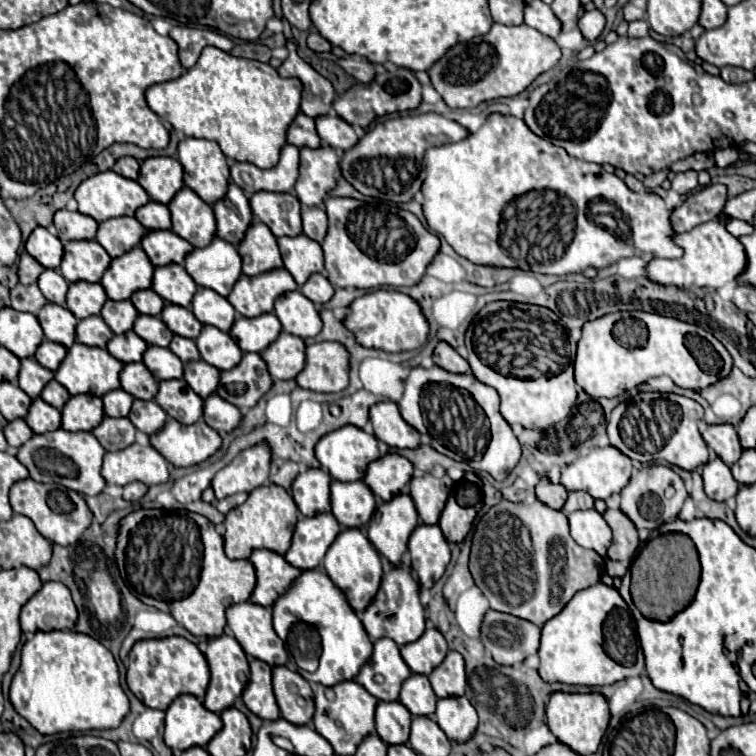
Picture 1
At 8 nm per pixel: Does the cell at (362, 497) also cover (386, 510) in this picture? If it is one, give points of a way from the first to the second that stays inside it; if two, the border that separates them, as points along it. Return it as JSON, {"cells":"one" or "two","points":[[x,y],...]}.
{"cells":"two","points":[[366,527],[368,522],[371,520],[372,514],[375,512],[377,500]]}

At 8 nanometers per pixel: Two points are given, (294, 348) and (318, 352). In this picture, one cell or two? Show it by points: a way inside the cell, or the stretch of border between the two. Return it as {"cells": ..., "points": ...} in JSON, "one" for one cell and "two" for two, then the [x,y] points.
{"cells":"two","points":[[294,379],[303,370],[303,367],[305,366],[306,345]]}

